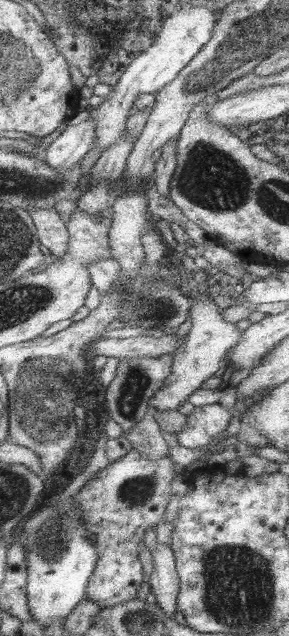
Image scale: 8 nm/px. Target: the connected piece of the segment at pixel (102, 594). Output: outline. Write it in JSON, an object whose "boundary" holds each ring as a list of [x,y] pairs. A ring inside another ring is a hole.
{"boundary":[[[133,450],[114,463],[109,463],[95,474],[75,496],[81,509],[83,523],[98,552],[95,574],[87,588],[87,597],[108,608],[136,599],[142,583],[144,569],[140,561],[140,543],[146,531],[164,521],[166,507],[174,497],[172,483],[178,475],[176,460],[169,453],[162,459],[151,460],[144,452]]]}

